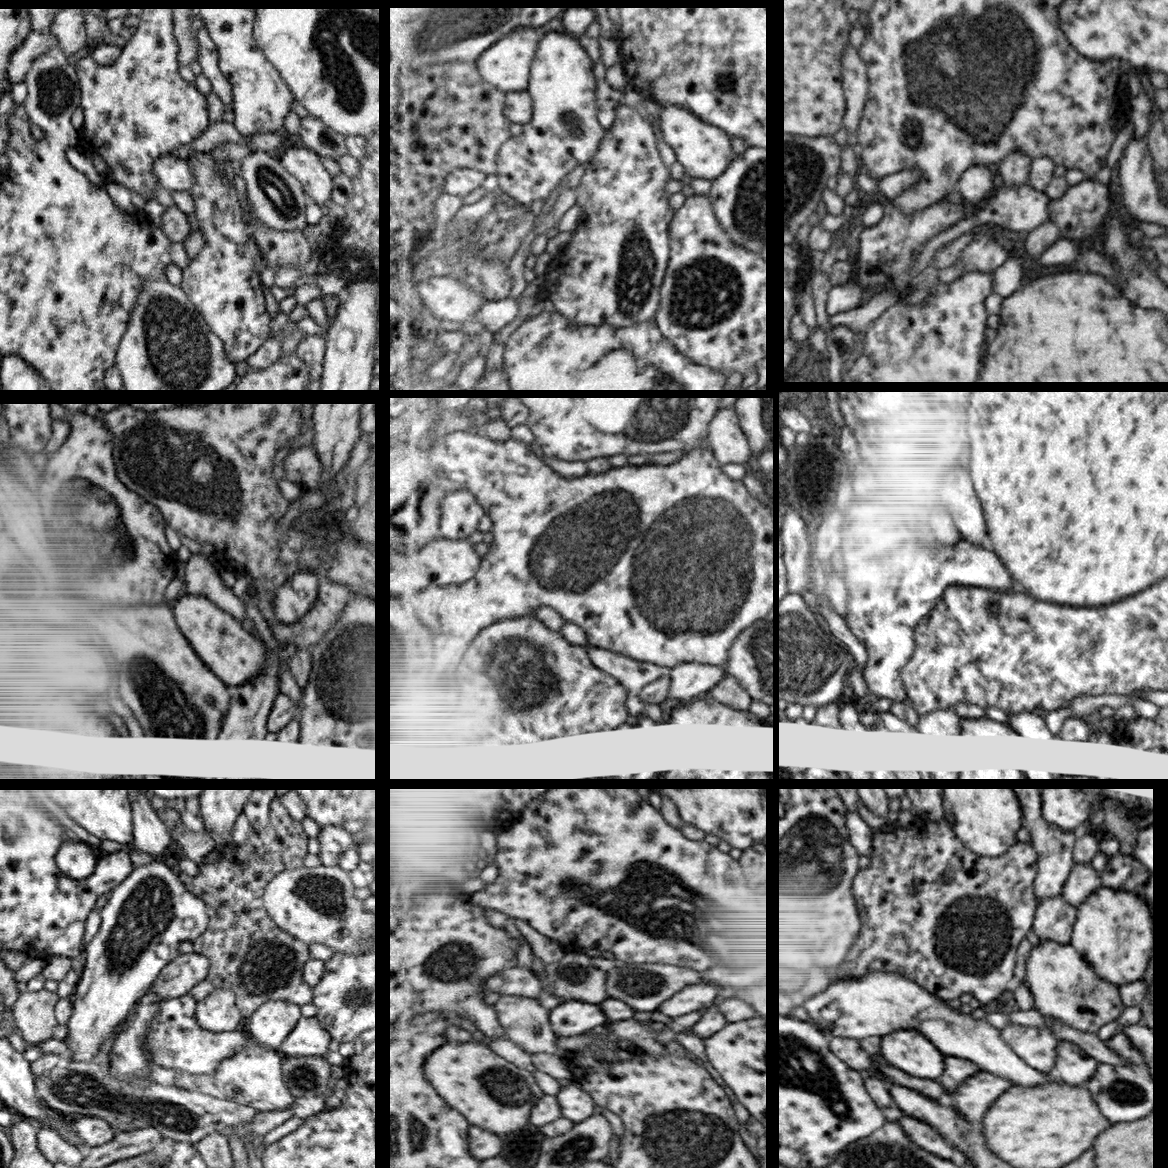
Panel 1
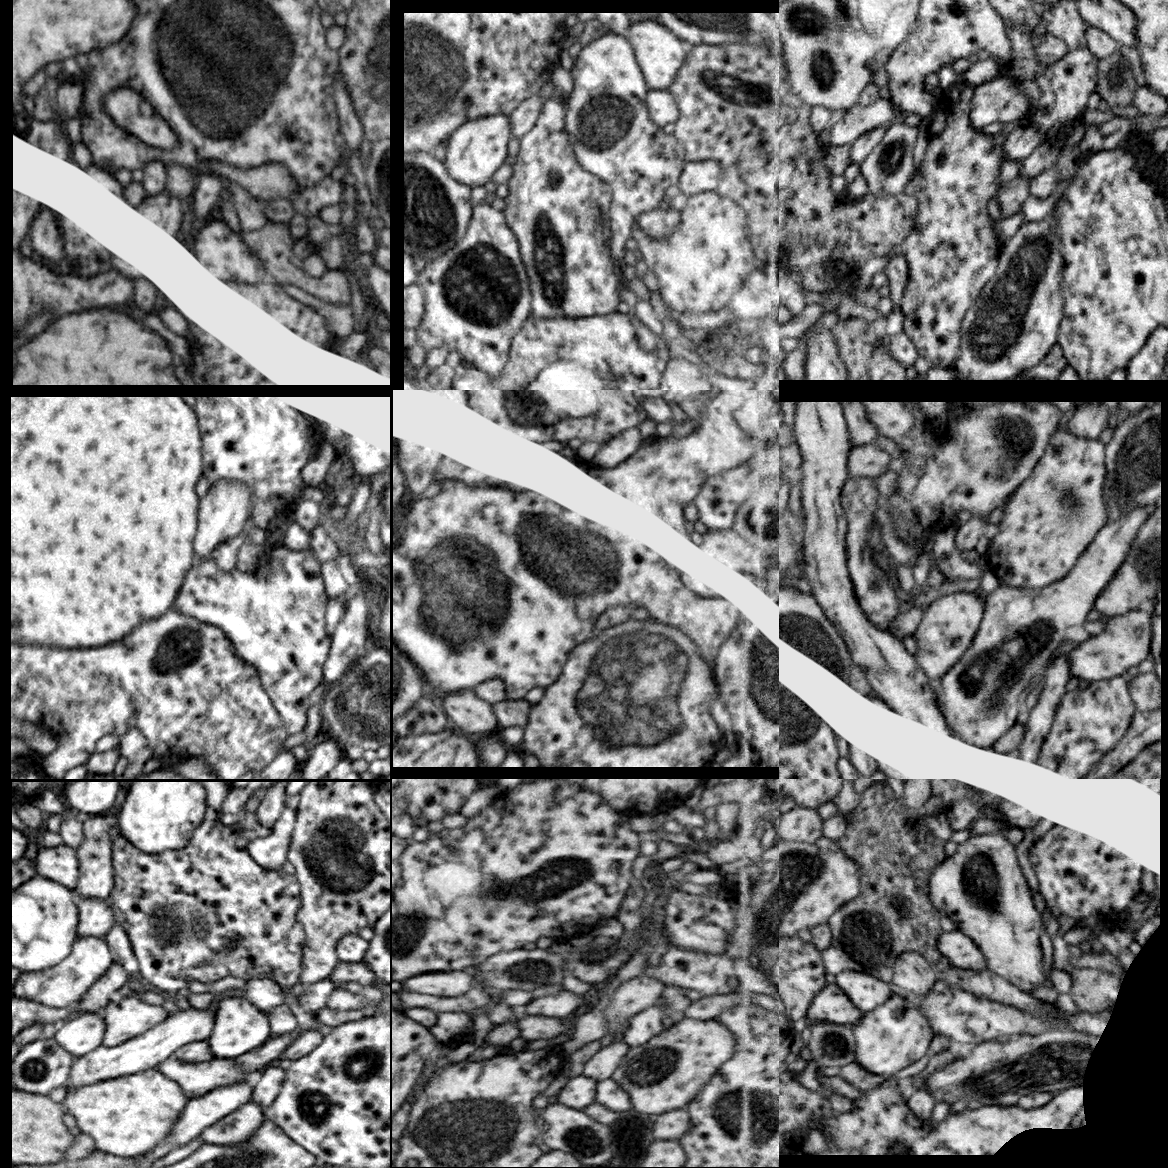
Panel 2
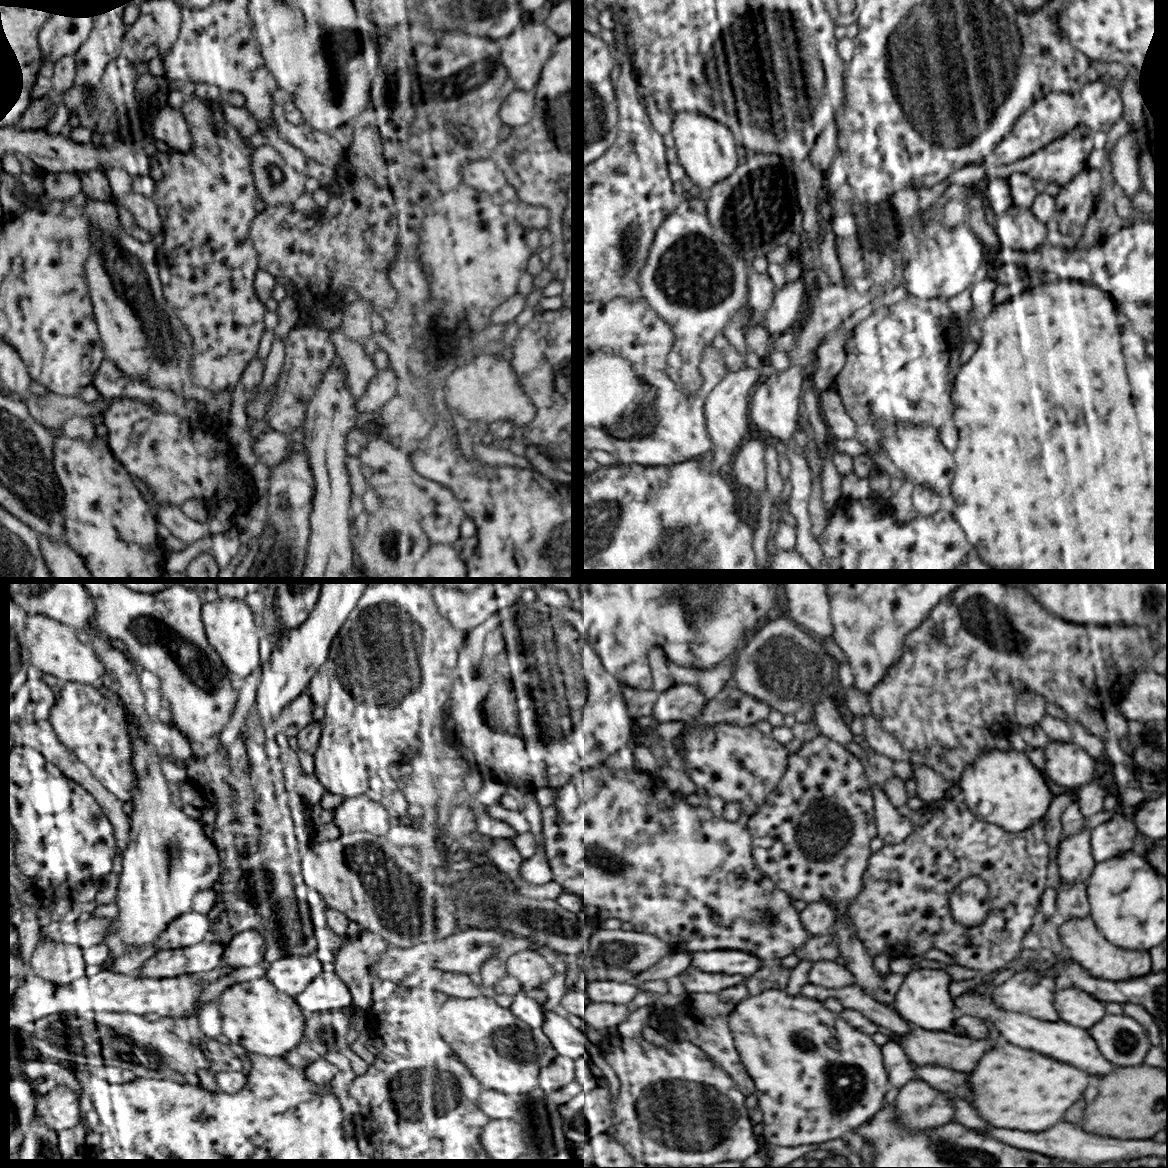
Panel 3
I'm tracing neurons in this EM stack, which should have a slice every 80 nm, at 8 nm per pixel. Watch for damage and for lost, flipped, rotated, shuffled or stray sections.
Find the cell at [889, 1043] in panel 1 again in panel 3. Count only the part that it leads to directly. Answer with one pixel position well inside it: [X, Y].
[925, 999]

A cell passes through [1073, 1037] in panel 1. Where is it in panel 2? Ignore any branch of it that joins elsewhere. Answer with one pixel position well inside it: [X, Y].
[105, 989]

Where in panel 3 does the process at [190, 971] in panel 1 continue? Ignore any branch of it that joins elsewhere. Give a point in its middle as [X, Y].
[188, 929]

